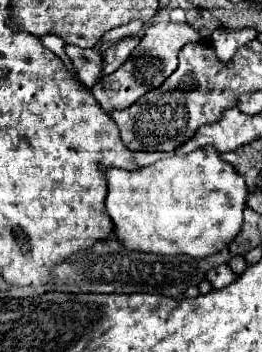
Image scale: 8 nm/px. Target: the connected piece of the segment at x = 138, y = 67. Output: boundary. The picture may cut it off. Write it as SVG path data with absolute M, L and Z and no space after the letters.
M157 22L157 24L149 26L145 30L145 36L141 38L139 46L131 52L129 60L119 70L115 70L113 74L103 76L91 88L95 100L101 104L101 108L105 112L121 110L121 108L131 106L137 98L141 98L145 92L161 86L171 76L171 72L175 72L175 68L177 68L177 54L179 54L179 50L187 42L203 42L203 36L193 26L189 26L187 22L181 22L181 24Z

